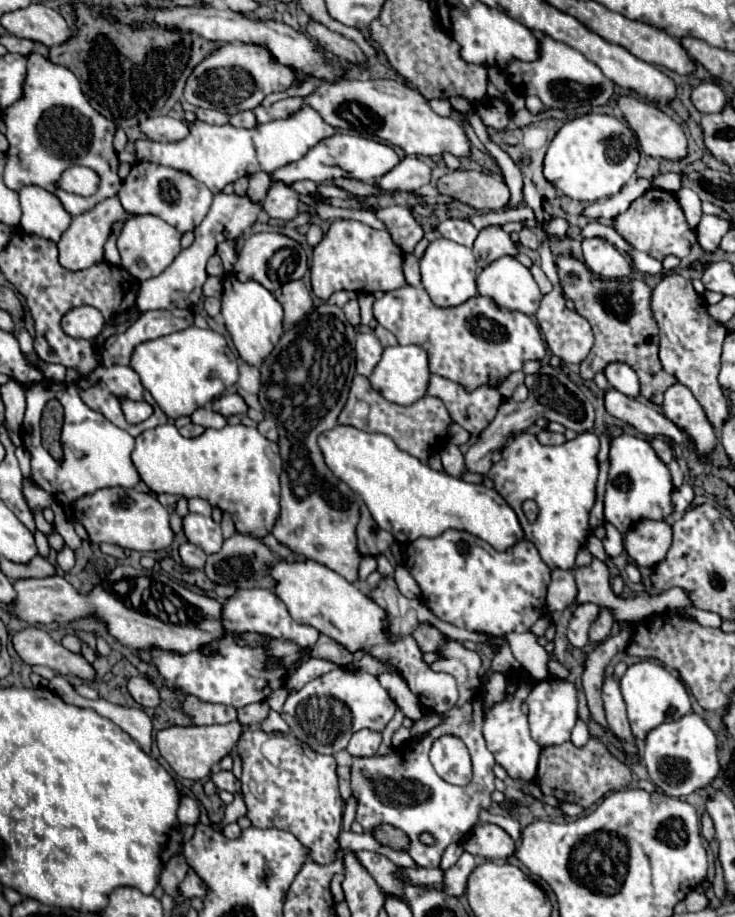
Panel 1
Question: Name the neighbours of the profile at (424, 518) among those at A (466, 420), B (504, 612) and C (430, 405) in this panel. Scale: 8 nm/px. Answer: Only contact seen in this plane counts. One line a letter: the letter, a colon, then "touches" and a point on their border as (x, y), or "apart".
A: apart
B: touches (469, 533)
C: touches (385, 435)

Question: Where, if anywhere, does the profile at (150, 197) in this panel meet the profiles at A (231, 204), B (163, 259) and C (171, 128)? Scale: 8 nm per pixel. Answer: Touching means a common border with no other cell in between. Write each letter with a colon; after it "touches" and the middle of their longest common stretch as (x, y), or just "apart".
A: touches (206, 213)
B: touches (161, 219)
C: apart

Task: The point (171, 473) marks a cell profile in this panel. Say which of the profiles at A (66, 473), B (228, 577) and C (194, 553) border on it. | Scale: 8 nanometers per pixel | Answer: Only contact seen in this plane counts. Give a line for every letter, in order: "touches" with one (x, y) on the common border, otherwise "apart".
A: touches (131, 460)
B: touches (248, 534)
C: apart

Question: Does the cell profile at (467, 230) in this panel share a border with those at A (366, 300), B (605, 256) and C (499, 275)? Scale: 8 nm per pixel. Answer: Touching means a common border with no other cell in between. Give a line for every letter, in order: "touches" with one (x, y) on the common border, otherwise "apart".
A: apart
B: apart
C: apart

